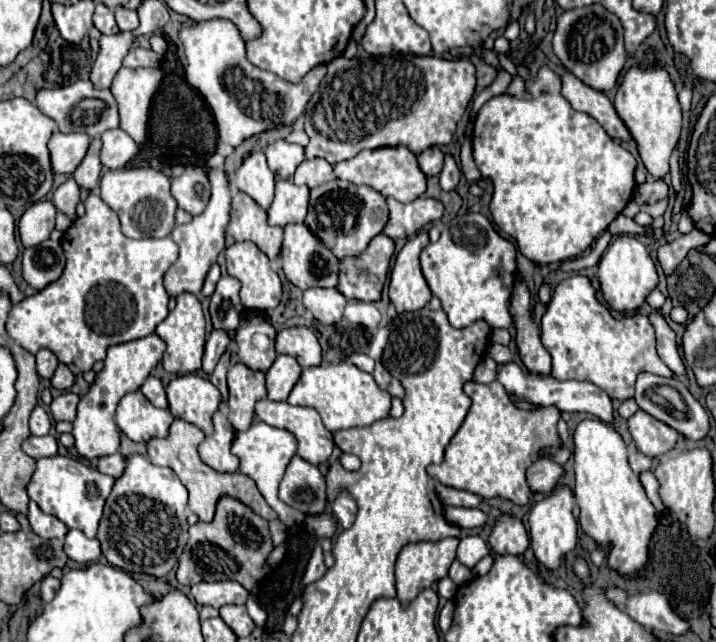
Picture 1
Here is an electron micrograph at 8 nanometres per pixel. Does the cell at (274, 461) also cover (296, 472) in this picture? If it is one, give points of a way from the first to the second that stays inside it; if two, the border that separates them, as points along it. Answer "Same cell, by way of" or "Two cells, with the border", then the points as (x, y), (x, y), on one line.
Two cells, with the border (297, 455), (290, 460), (286, 468), (284, 477), (279, 485), (279, 497), (282, 502), (305, 515)

